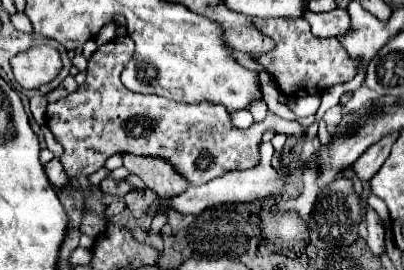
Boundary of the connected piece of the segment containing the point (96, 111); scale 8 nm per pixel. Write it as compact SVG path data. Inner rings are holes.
M119 36L99 46L89 58L87 80L69 96L47 106L45 122L55 140L63 146L61 164L69 178L95 174L115 152L131 152L165 158L193 186L201 186L231 170L257 166L257 144L261 142L263 132L273 130L275 134L293 138L305 134L305 128L299 122L283 120L271 112L263 122L253 122L247 130L237 130L231 124L229 112L221 104L179 104L163 96L131 92L119 80L131 54L133 40L129 36Z

